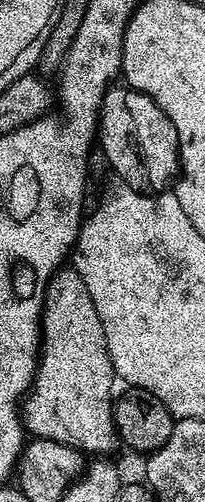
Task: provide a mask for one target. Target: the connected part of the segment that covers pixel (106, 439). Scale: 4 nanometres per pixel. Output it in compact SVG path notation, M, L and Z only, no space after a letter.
M61 268L48 281L44 293L44 313L40 315L42 341L38 355L36 376L22 402L22 421L25 431L32 438L54 440L58 444L72 446L81 452L89 450L92 456L108 456L118 446L114 421L114 371L110 352L106 348L106 332L102 332L102 320L94 308L94 300L86 292L86 286L75 268Z

